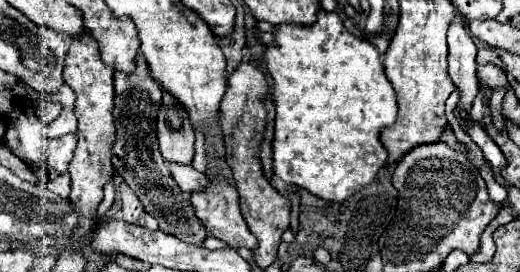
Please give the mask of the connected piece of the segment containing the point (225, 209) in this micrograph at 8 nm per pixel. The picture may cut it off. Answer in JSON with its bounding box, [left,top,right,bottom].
[192,178,258,252]

